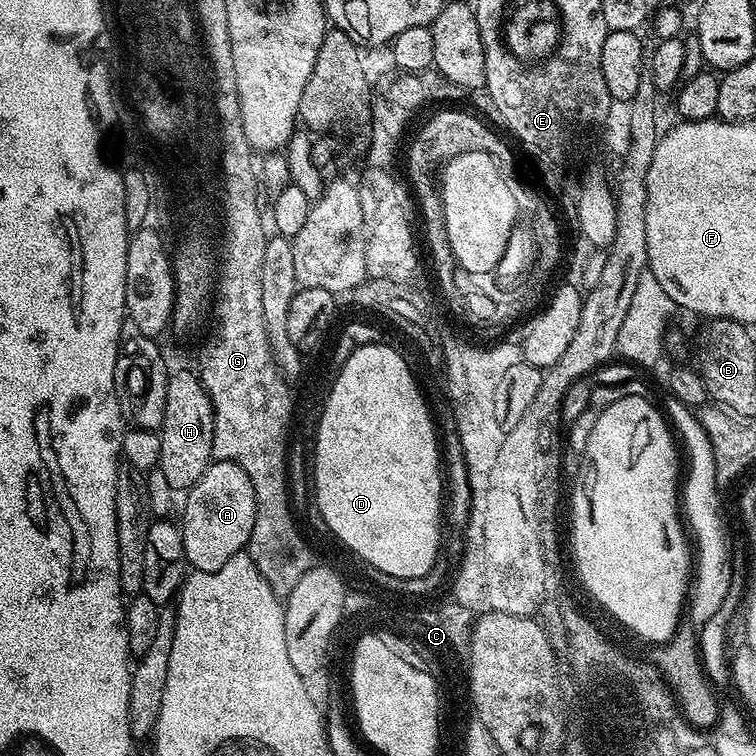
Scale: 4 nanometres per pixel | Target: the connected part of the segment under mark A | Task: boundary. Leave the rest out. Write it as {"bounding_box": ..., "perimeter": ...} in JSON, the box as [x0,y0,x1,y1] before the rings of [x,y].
{"bounding_box":[180,460,256,573],"perimeter":[[[216,460],[185,496],[180,525],[189,567],[202,573],[222,570],[230,558],[247,547],[254,528],[256,499],[250,476],[232,460]]]}

